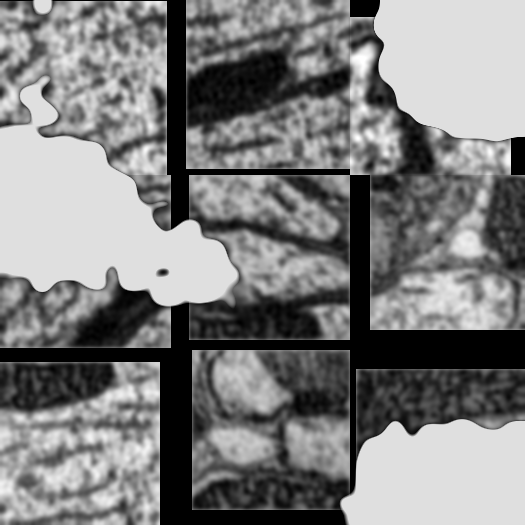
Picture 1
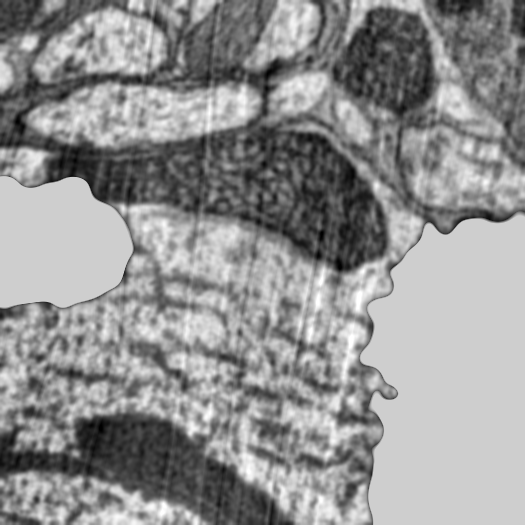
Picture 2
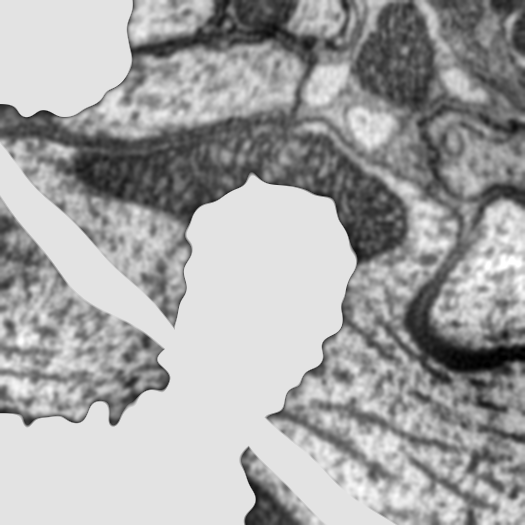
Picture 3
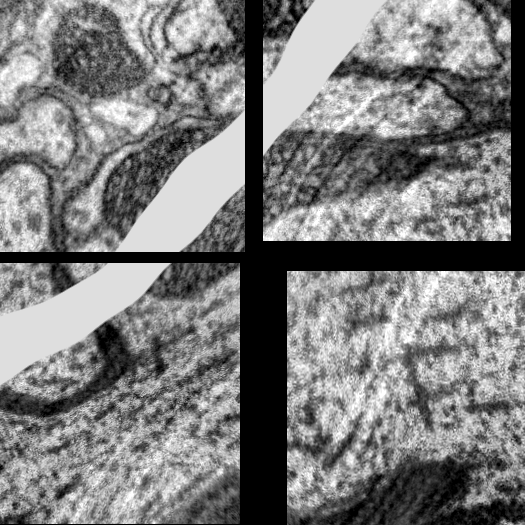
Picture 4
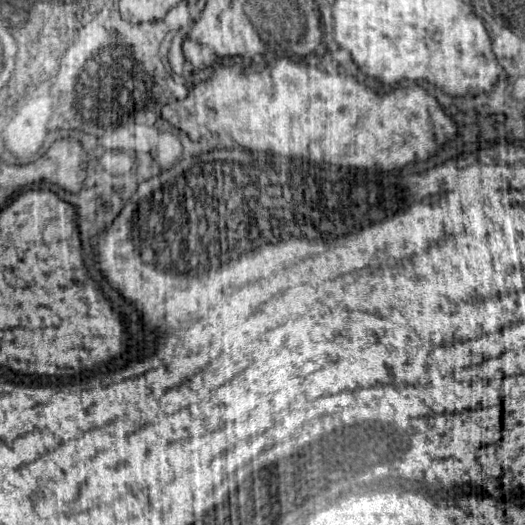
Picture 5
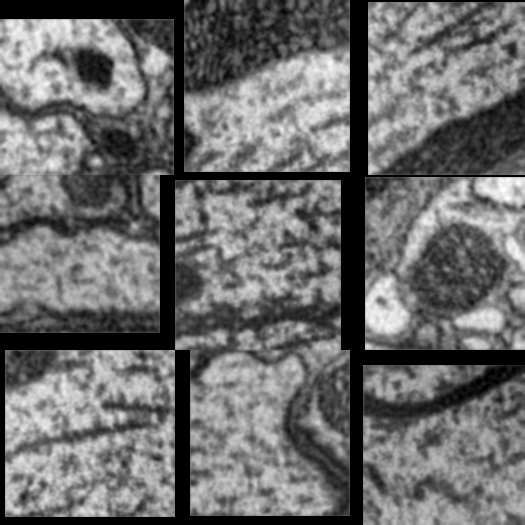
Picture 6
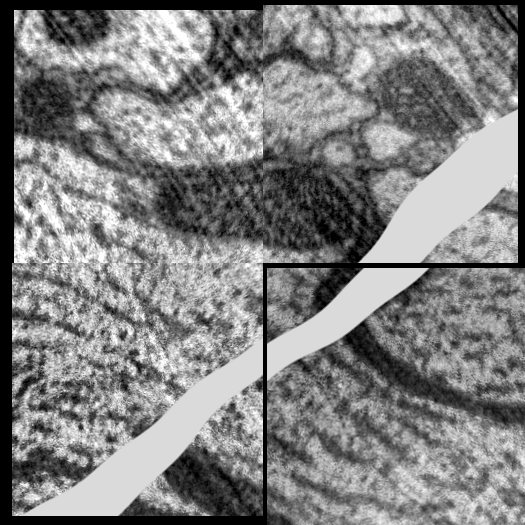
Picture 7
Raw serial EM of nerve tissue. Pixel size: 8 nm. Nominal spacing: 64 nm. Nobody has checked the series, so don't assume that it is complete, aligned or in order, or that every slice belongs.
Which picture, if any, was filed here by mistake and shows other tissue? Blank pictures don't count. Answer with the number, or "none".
none

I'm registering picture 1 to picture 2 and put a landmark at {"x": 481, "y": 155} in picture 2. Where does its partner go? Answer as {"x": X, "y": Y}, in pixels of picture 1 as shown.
{"x": 417, "y": 287}

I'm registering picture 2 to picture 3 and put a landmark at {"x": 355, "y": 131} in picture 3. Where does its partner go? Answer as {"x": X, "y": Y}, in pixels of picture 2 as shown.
{"x": 347, "y": 133}

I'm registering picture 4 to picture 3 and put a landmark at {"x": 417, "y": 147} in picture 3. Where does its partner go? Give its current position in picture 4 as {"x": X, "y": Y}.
{"x": 96, "y": 124}

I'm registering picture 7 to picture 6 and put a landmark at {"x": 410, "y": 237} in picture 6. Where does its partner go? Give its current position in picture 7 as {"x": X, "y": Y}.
{"x": 462, "y": 67}

